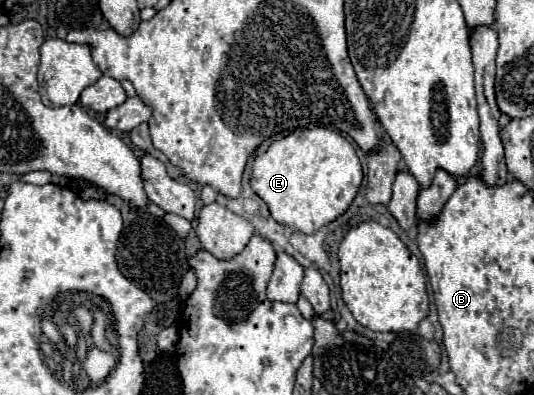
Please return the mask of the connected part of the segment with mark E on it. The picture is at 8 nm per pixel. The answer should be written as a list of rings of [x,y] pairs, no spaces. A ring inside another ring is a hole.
[[[322,126],[297,129],[285,138],[273,142],[265,154],[259,154],[255,158],[251,170],[251,188],[267,202],[271,216],[279,224],[289,226],[293,232],[303,234],[313,234],[321,226],[339,218],[355,200],[361,182],[363,182],[363,170],[355,148],[339,131]]]

